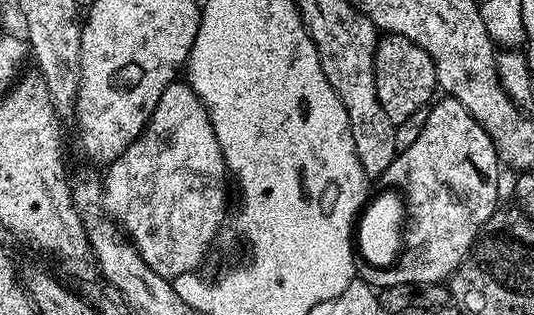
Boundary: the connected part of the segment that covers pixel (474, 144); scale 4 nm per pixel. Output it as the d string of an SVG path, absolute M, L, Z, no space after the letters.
M449 96L439 97L428 109L428 120L424 120L420 136L416 136L415 142L409 148L399 150L381 177L383 183L397 188L405 201L405 234L401 253L393 266L359 265L357 277L375 288L417 286L421 278L445 283L471 253L486 221L499 209L498 170L500 171L500 163L494 141L488 136L488 132L484 132L472 112L468 112L468 108L460 104L460 100Z

